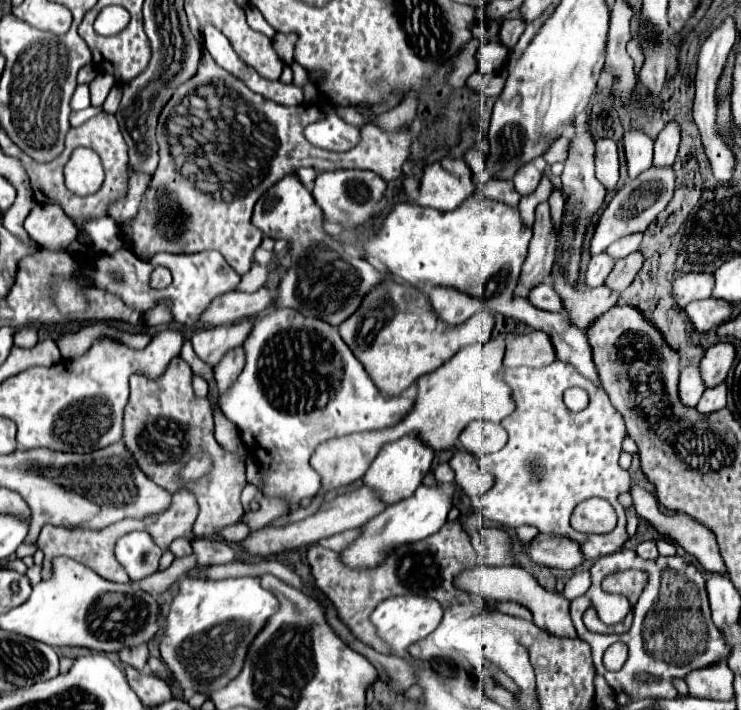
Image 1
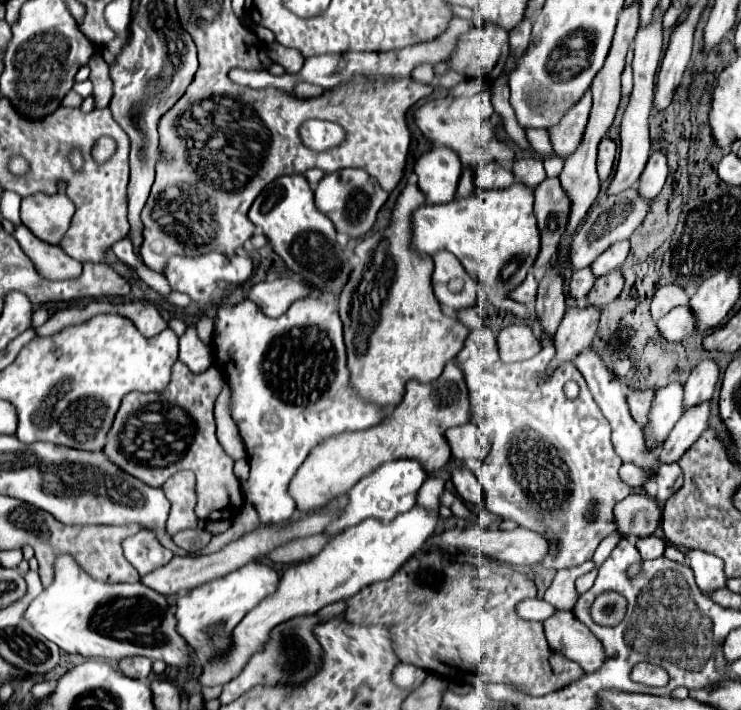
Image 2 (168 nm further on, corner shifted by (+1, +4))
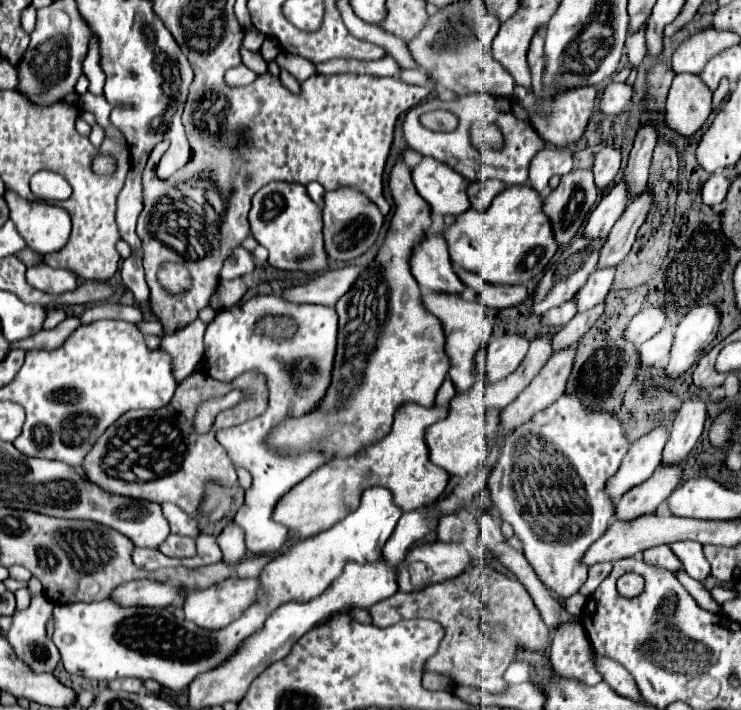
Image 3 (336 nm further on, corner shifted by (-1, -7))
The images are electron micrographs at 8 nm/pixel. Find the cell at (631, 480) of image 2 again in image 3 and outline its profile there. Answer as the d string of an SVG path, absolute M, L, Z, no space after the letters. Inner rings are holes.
M658 466L654 476L650 476L646 482L640 486L632 488L626 492L618 502L616 502L616 518L618 520L636 520L644 514L656 512L656 508L672 494L676 488L678 480L682 476L682 466Z

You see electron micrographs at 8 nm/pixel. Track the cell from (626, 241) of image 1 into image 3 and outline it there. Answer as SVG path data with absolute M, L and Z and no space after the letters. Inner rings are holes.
M598 268L598 270L592 272L592 276L584 284L584 288L580 288L580 292L574 296L578 312L590 310L596 304L604 302L606 294L608 294L608 290L612 286L614 272L616 272L616 268Z

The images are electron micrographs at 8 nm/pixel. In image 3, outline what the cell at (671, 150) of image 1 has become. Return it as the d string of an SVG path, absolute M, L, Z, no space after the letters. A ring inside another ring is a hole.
M646 190L624 210L624 216L620 216L620 220L614 224L612 232L608 234L608 238L604 242L604 248L602 248L600 260L598 260L598 268L618 266L626 258L626 254L630 252L630 248L636 240L636 232L638 232L640 224L646 220L650 204L652 204L652 194Z

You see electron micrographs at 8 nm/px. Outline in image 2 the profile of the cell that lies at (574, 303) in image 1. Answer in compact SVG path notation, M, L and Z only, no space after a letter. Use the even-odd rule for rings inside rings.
M596 305L568 307L554 335L556 357L552 359L548 371L556 369L564 361L572 361L580 351L588 349L598 331L598 321L600 321L600 307Z

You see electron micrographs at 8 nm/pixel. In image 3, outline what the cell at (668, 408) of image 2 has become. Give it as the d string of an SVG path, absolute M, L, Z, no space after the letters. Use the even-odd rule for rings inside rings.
M658 426L654 428L650 434L642 436L640 440L636 440L628 454L624 456L616 476L612 476L606 484L606 492L610 496L610 500L620 500L620 496L624 496L624 492L632 490L634 486L642 484L644 480L648 480L654 470L660 464L660 456L662 456L662 448L668 440L668 428L666 426Z

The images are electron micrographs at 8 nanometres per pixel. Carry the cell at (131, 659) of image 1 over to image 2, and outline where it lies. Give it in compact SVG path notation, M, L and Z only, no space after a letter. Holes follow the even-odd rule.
M124 657L118 663L120 671L132 679L146 679L152 671L152 661L146 657Z

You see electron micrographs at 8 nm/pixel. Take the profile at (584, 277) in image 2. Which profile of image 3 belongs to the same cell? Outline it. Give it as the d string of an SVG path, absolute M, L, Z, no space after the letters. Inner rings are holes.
M570 300L558 308L552 308L548 310L544 316L542 316L542 324L544 326L550 326L550 328L558 328L558 326L564 326L568 324L576 314L576 304Z

